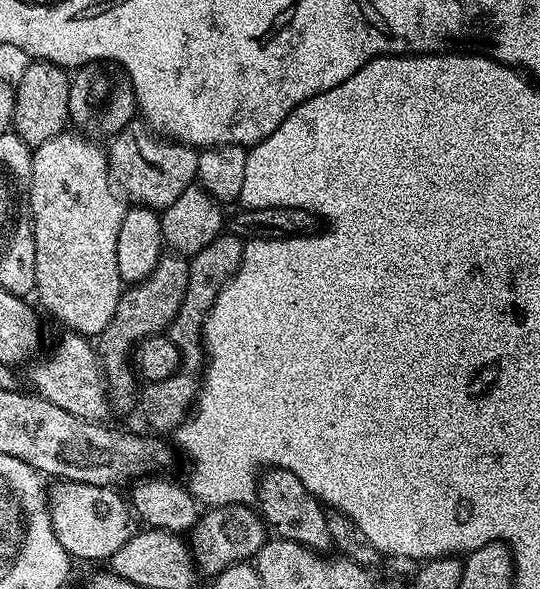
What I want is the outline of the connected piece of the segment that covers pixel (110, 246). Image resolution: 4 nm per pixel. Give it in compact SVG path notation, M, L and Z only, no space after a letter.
M64 131L49 143L34 146L31 154L31 222L35 240L35 288L39 301L64 325L64 330L88 339L98 338L109 327L125 283L117 271L117 234L125 201L107 172L107 154L98 140Z

